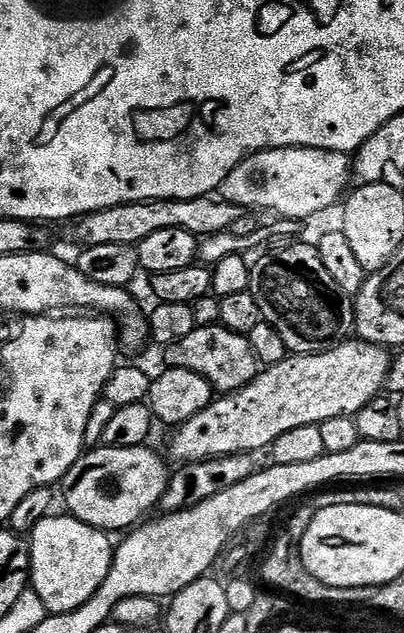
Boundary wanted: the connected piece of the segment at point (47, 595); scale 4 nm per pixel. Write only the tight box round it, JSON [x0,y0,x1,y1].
[30,515,114,614]

